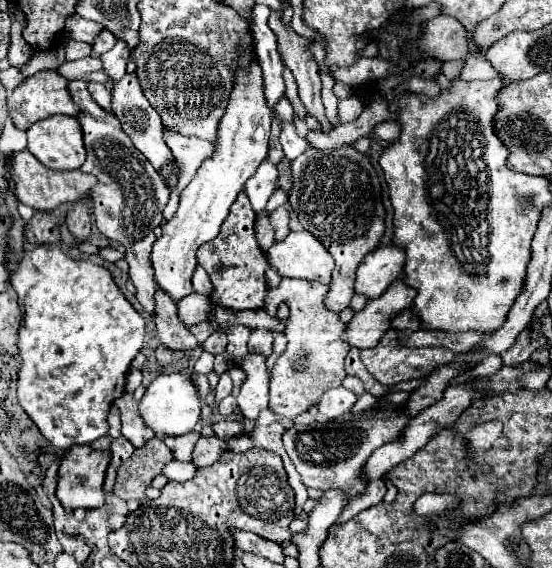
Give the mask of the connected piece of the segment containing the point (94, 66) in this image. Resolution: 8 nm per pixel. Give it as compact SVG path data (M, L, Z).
M85 57L85 59L79 59L79 61L67 61L57 71L63 73L63 77L67 81L75 81L75 79L99 81L99 83L109 81L109 75L105 75L101 61L93 59L93 57Z

